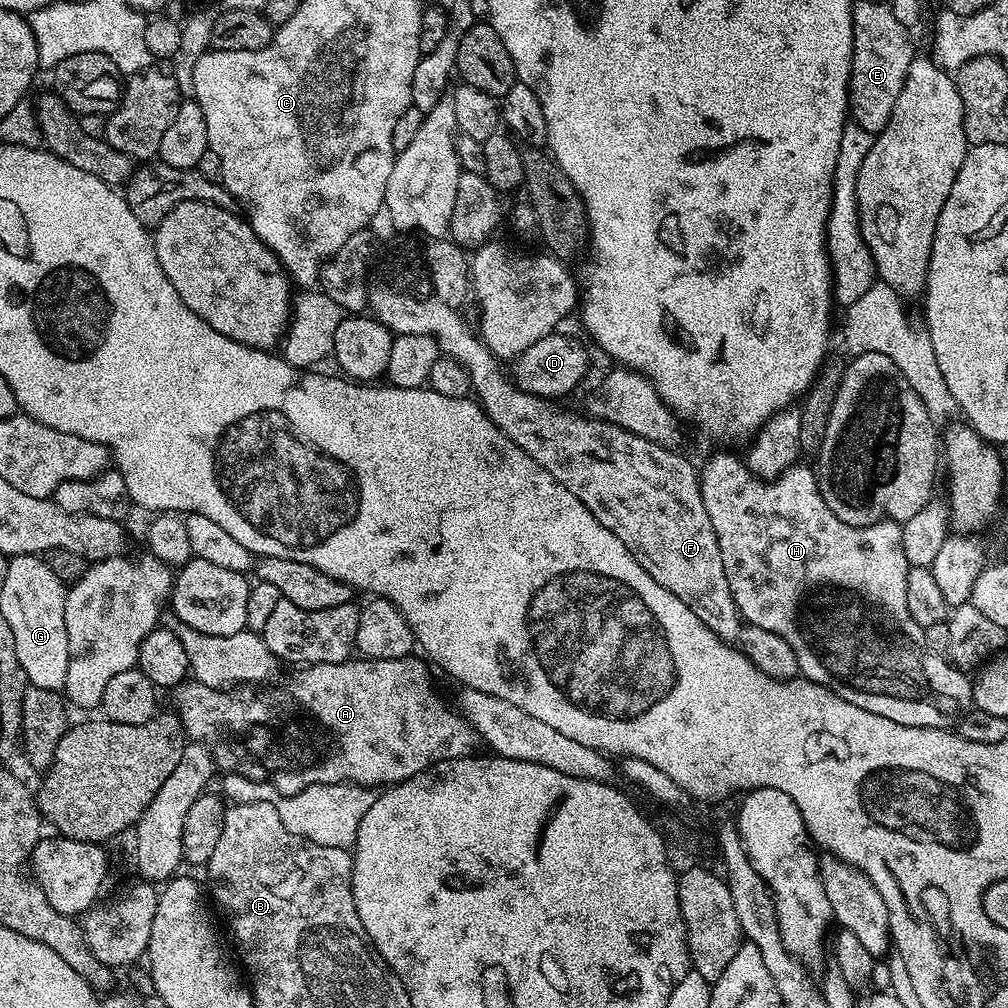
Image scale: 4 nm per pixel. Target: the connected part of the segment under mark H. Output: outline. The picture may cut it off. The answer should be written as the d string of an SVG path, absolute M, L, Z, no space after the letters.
M716 452L698 468L700 477L700 493L706 506L706 514L710 514L710 522L714 526L714 534L718 538L718 546L722 554L722 570L726 570L726 582L730 586L730 594L734 598L736 608L747 623L762 626L762 630L770 630L790 642L790 650L798 654L799 675L815 684L826 686L838 698L846 698L846 702L854 702L854 706L862 706L862 710L870 710L870 714L882 714L882 718L890 718L890 722L898 722L902 726L918 726L919 728L948 728L950 722L959 721L965 712L973 707L973 681L964 676L965 673L949 662L943 655L924 656L925 629L912 619L908 609L908 569L910 567L906 554L903 553L903 530L895 520L887 518L867 524L866 526L850 526L826 506L826 498L822 498L820 485L816 483L816 474L811 467L790 466L775 480L762 480L748 469L747 463L728 452Z

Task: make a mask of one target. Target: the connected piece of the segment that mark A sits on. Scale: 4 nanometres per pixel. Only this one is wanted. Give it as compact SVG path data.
M413 654L385 660L349 658L337 664L309 664L293 671L296 673L281 684L240 686L235 690L211 688L192 678L176 685L171 707L180 717L185 737L205 744L221 773L263 780L286 796L315 784L363 784L375 789L376 784L398 784L443 760L457 760L477 751L475 730L465 716L436 693L431 671L419 655Z

